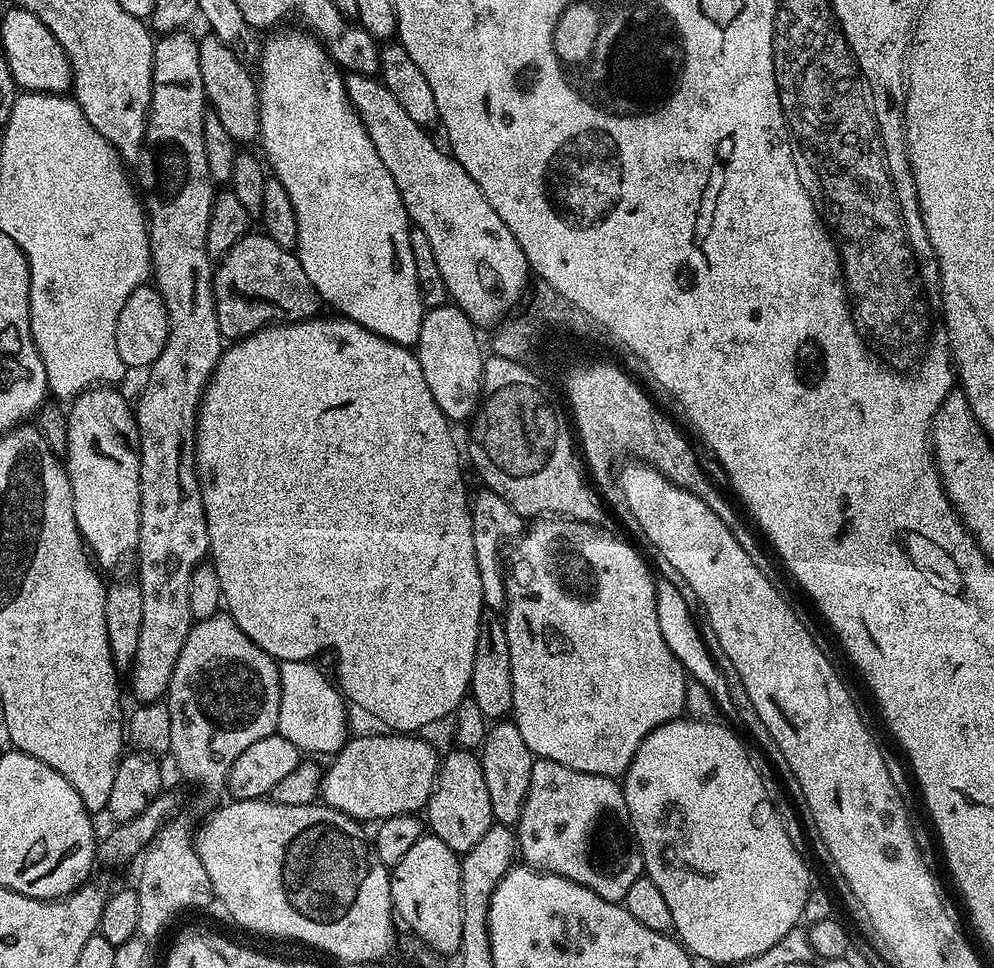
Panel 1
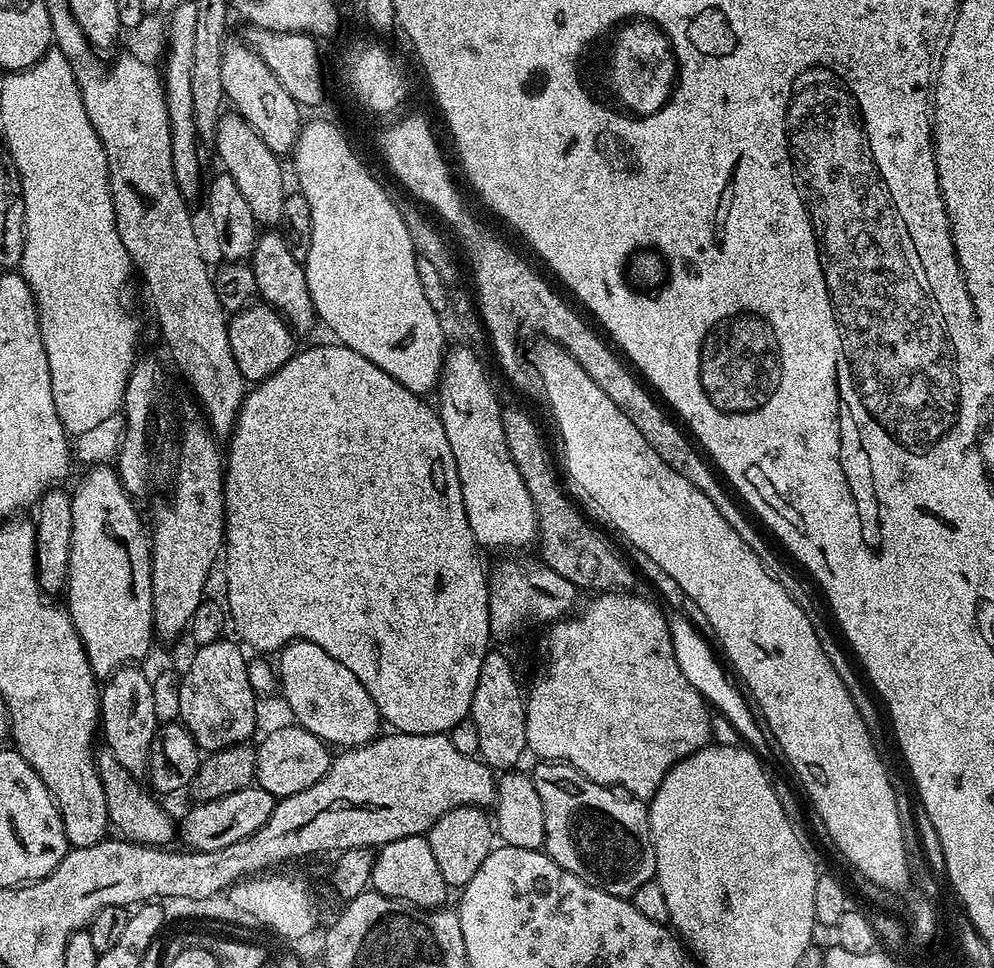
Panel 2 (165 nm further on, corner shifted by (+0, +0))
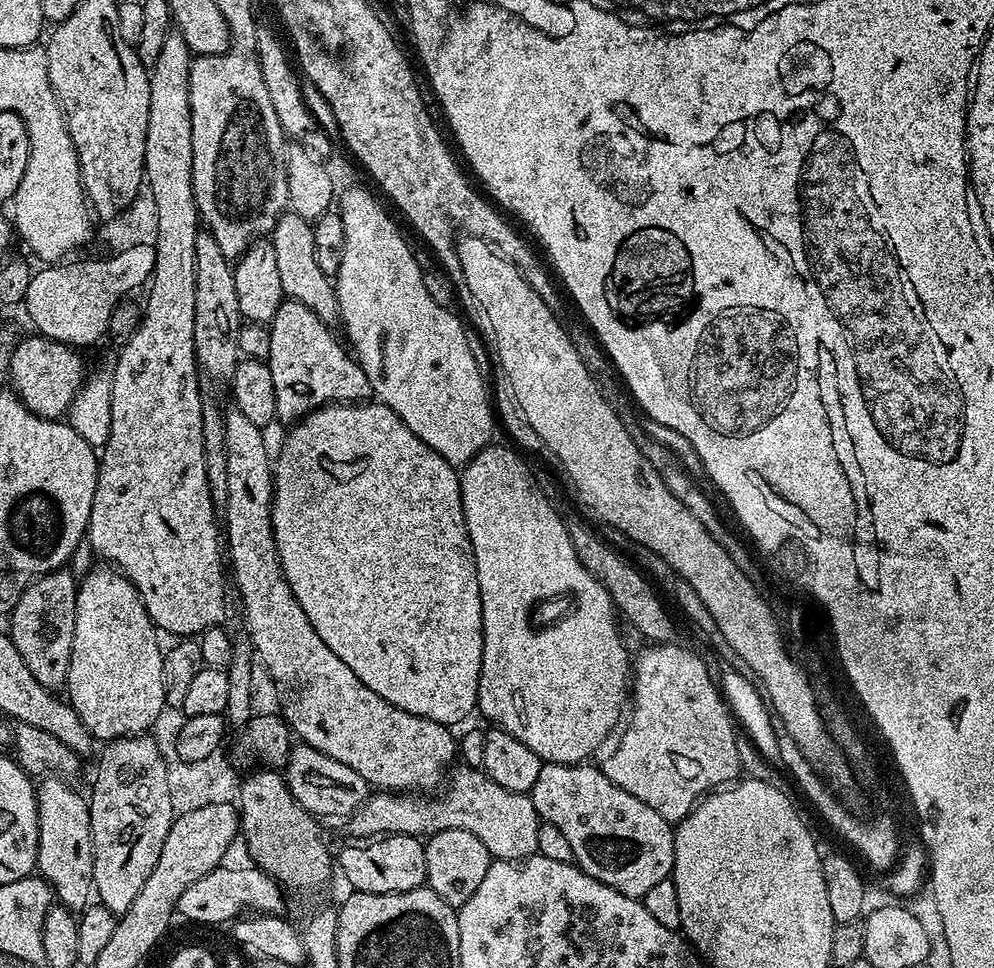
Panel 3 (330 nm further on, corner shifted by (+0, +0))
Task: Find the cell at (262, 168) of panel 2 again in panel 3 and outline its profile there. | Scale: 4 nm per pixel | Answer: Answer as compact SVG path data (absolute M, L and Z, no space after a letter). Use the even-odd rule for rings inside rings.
M285 211L272 228L270 242L274 246L274 258L278 258L278 278L282 278L285 297L310 306L310 310L314 310L318 318L322 318L330 326L335 325L340 315L336 289L333 281L322 274L322 269L318 266L318 258L314 252L314 230L310 221L297 212Z

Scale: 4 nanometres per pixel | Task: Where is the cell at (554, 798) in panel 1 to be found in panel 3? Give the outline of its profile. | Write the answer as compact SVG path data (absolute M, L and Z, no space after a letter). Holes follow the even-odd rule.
M541 763L538 782L534 782L531 798L534 810L538 810L541 821L558 826L566 842L570 842L572 858L577 868L582 869L590 878L626 894L643 898L658 882L669 879L674 866L674 828L662 814L655 812L646 802L626 794L622 786L614 786L610 778L599 767L591 768L591 763L583 764L546 764Z

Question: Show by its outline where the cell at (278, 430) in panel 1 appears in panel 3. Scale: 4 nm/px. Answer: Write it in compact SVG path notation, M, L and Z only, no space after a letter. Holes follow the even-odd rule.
M337 402L315 408L307 416L297 420L287 429L288 437L280 448L280 457L274 460L272 478L272 529L278 550L280 565L284 571L284 581L294 590L298 606L306 610L310 626L318 630L318 638L378 694L386 698L398 710L430 718L439 724L456 726L459 720L477 711L478 678L482 670L482 594L478 586L478 570L470 534L466 530L466 518L460 493L460 477L457 469L446 462L442 454L426 446L394 410L379 402Z

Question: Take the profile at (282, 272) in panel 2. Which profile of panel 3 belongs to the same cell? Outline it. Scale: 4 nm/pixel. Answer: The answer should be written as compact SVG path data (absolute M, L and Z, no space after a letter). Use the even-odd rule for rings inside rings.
M285 298L267 325L270 376L274 378L276 420L291 426L315 408L337 402L364 402L373 395L370 378L350 355L349 349L332 333L333 329L310 306Z

